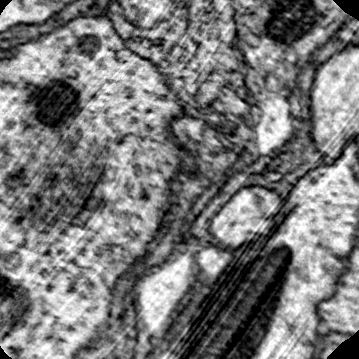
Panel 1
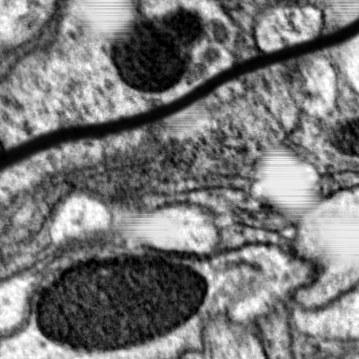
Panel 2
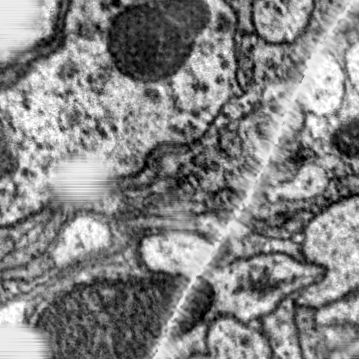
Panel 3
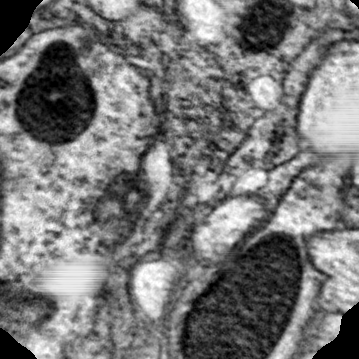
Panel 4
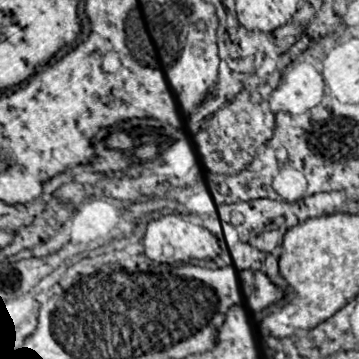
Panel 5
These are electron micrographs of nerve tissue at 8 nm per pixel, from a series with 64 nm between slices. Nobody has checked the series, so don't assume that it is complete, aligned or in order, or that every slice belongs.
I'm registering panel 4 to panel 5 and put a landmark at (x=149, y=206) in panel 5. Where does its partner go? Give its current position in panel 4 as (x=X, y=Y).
(x=173, y=232)

